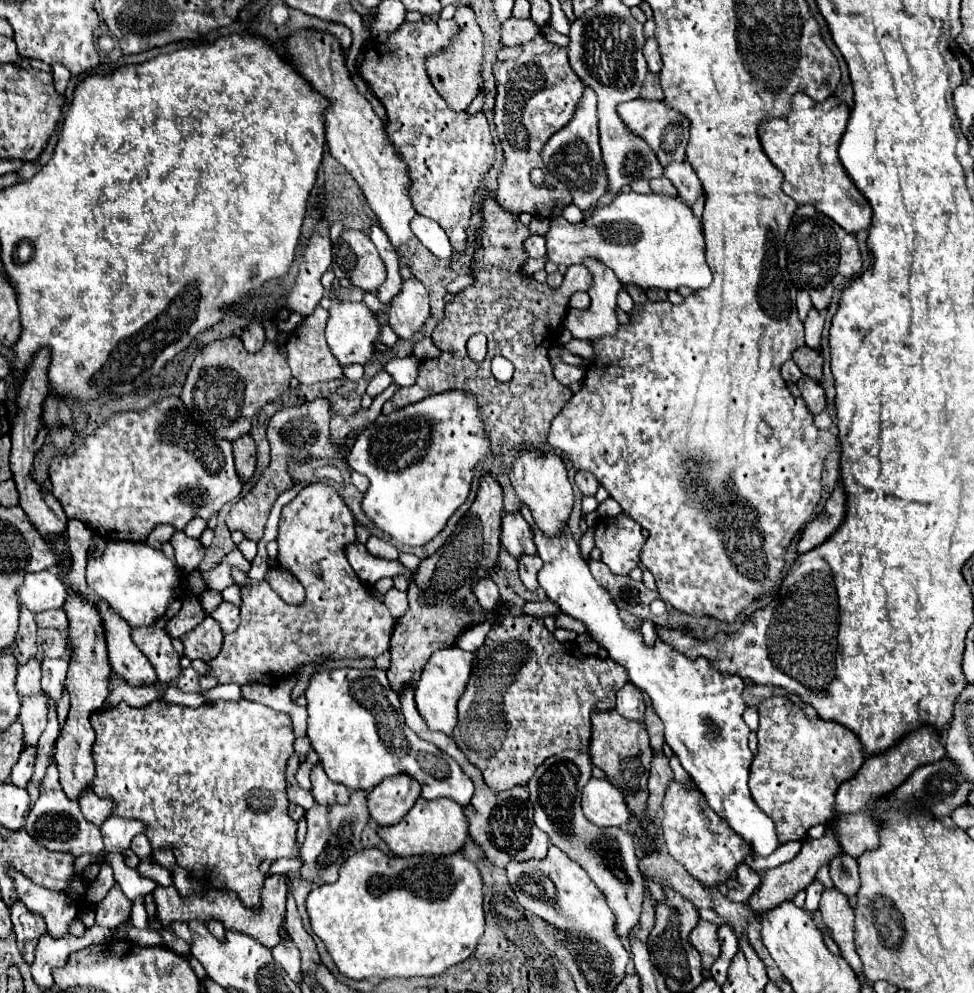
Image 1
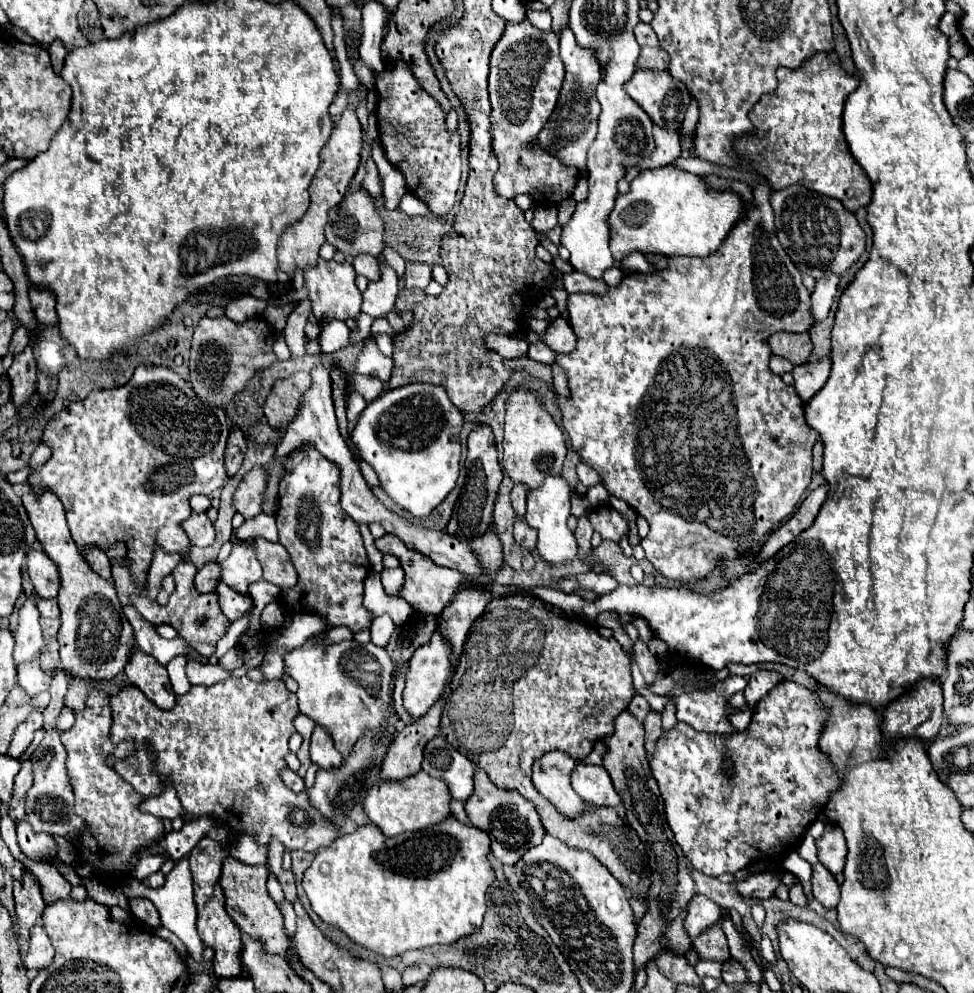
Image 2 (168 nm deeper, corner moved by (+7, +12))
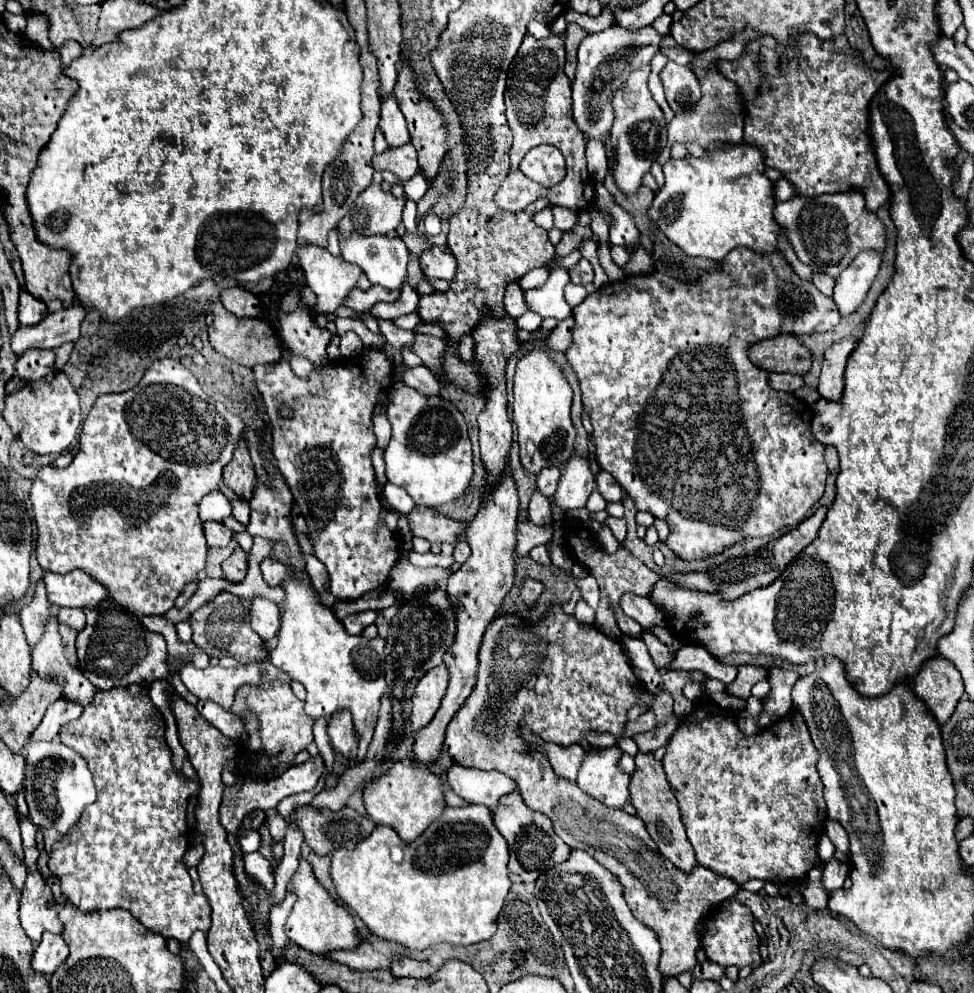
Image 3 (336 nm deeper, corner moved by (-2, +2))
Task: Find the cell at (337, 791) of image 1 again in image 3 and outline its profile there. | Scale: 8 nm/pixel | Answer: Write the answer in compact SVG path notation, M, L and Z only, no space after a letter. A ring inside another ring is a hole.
M341 710L329 718L329 738L331 746L347 758L357 756L357 730L353 730L353 716L349 710Z

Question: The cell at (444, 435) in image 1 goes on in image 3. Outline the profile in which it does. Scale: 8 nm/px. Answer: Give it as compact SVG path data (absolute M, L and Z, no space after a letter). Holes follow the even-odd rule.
M395 382L387 394L387 418L393 434L385 450L387 478L401 486L417 506L441 506L459 498L473 476L473 452L463 414L445 398L425 398Z

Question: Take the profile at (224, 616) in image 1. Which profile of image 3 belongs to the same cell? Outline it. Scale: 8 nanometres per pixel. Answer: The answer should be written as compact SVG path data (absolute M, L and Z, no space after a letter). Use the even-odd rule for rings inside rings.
M255 596L251 600L251 628L263 638L271 640L277 636L281 628L281 612L279 606L267 598Z

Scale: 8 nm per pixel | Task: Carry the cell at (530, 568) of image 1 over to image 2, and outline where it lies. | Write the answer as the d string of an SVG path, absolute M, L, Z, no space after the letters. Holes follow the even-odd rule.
M516 520L516 524L514 524L514 540L522 548L526 548L528 552L534 552L536 532L532 528L528 528L528 524L524 520Z

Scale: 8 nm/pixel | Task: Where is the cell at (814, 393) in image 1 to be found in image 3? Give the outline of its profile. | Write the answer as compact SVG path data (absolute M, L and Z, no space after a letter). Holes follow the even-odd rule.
M847 336L841 342L835 342L831 348L827 348L825 352L825 360L823 360L823 370L821 370L821 378L819 378L819 394L825 400L839 400L845 388L845 364L849 354L855 350L857 346L857 338L855 336Z

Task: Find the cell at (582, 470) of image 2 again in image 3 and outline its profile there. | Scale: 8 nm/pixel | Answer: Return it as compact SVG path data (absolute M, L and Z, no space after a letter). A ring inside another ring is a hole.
M599 472L597 476L597 490L603 494L607 502L621 502L623 500L623 488L609 472Z

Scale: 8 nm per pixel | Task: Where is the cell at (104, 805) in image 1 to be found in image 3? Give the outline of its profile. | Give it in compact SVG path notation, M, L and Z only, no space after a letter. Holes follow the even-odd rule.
M117 686L117 688L111 688L111 690L97 690L97 694L93 696L93 702L89 706L85 706L83 714L65 724L59 732L59 740L73 748L75 752L79 752L87 764L89 764L89 770L93 774L93 780L95 780L95 786L97 786L97 800L87 806L81 814L81 818L77 820L77 824L73 826L73 830L69 830L69 834L63 834L61 840L57 840L53 844L53 850L49 854L49 868L51 872L61 880L61 892L65 896L65 900L69 904L73 904L73 908L81 910L81 912L93 912L93 910L111 910L111 908L127 908L133 918L137 918L145 928L161 934L163 938L175 938L179 942L187 942L191 938L191 934L195 930L203 930L207 932L209 926L211 926L211 906L209 906L209 900L205 898L205 894L195 894L193 890L193 880L187 872L187 866L183 864L183 854L187 852L189 848L189 842L191 842L191 830L187 826L187 806L189 806L189 800L191 798L197 798L199 796L199 782L195 778L189 778L189 776L183 776L175 770L173 762L171 762L171 748L167 746L165 742L165 720L161 716L161 712L155 708L155 704L151 702L151 698L145 694L145 698L131 698L131 694L127 692L127 688L123 686Z

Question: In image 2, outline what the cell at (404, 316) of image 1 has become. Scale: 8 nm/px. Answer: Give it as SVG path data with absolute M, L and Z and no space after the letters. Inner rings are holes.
M406 262L406 272L400 280L400 286L408 292L414 292L416 288L426 288L430 280L432 280L432 268L428 264Z

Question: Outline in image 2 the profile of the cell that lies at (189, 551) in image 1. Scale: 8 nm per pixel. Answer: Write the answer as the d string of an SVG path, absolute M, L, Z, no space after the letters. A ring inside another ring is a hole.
M190 514L184 524L180 524L190 540L190 546L210 546L214 542L214 526L206 514Z

